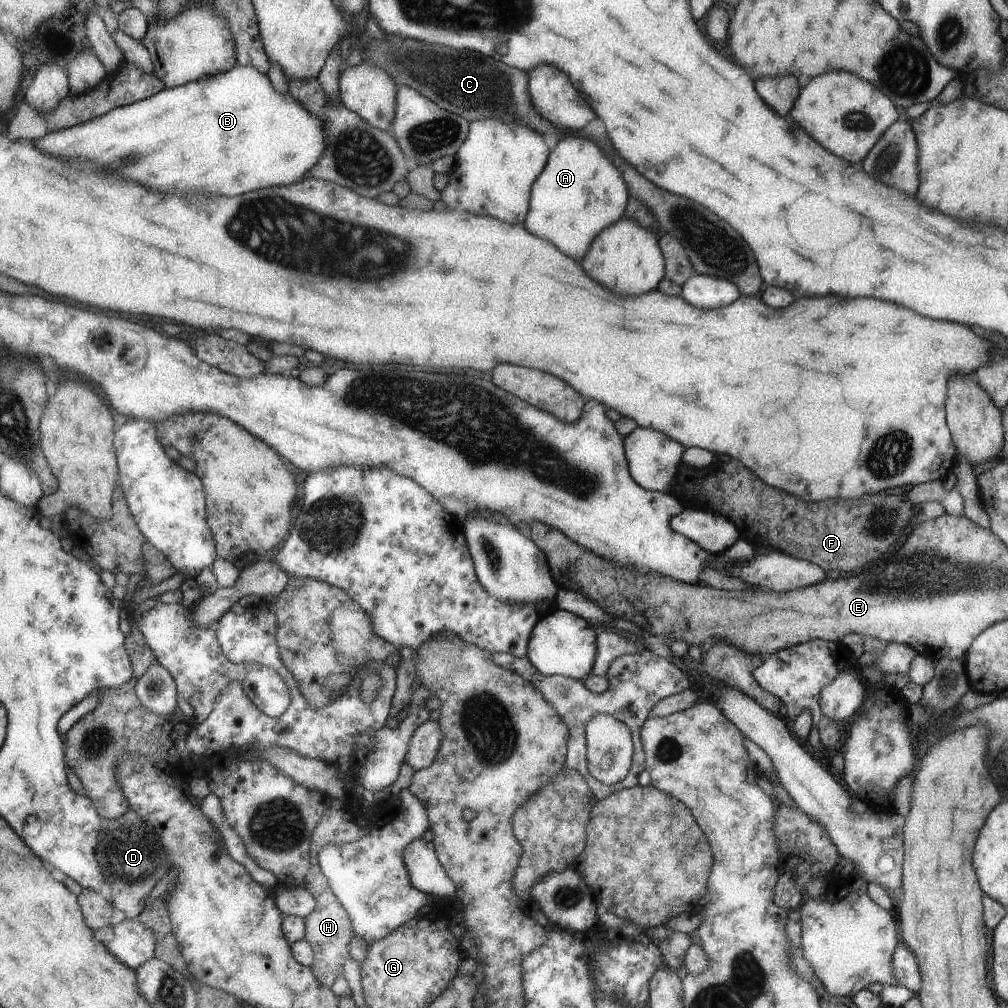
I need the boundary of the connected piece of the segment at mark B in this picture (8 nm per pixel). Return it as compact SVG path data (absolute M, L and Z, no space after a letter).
M235 65L227 72L217 72L217 76L205 76L197 82L163 88L85 124L49 132L37 142L37 146L51 154L95 160L115 172L123 172L125 178L133 178L149 190L195 192L197 188L197 192L235 196L267 186L287 186L306 176L323 154L327 142L325 136L323 118L313 116L291 94L277 92L265 73L257 72L251 66Z

